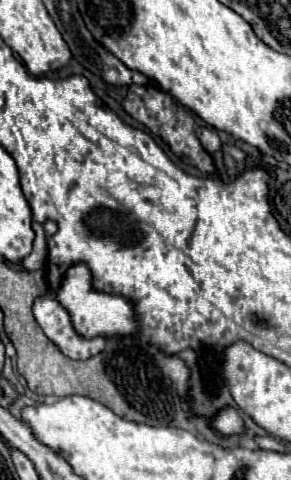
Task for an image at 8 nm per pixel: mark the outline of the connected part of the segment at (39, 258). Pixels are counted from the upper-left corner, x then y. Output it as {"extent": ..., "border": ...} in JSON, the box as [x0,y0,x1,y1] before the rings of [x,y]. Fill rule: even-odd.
{"extent":[22,222,48,270],"border":[[[33,222],[32,229],[35,232],[35,239],[33,242],[32,252],[22,260],[22,266],[26,270],[38,270],[46,264],[48,260],[48,248],[46,248],[46,240],[42,238],[42,225]]]}

